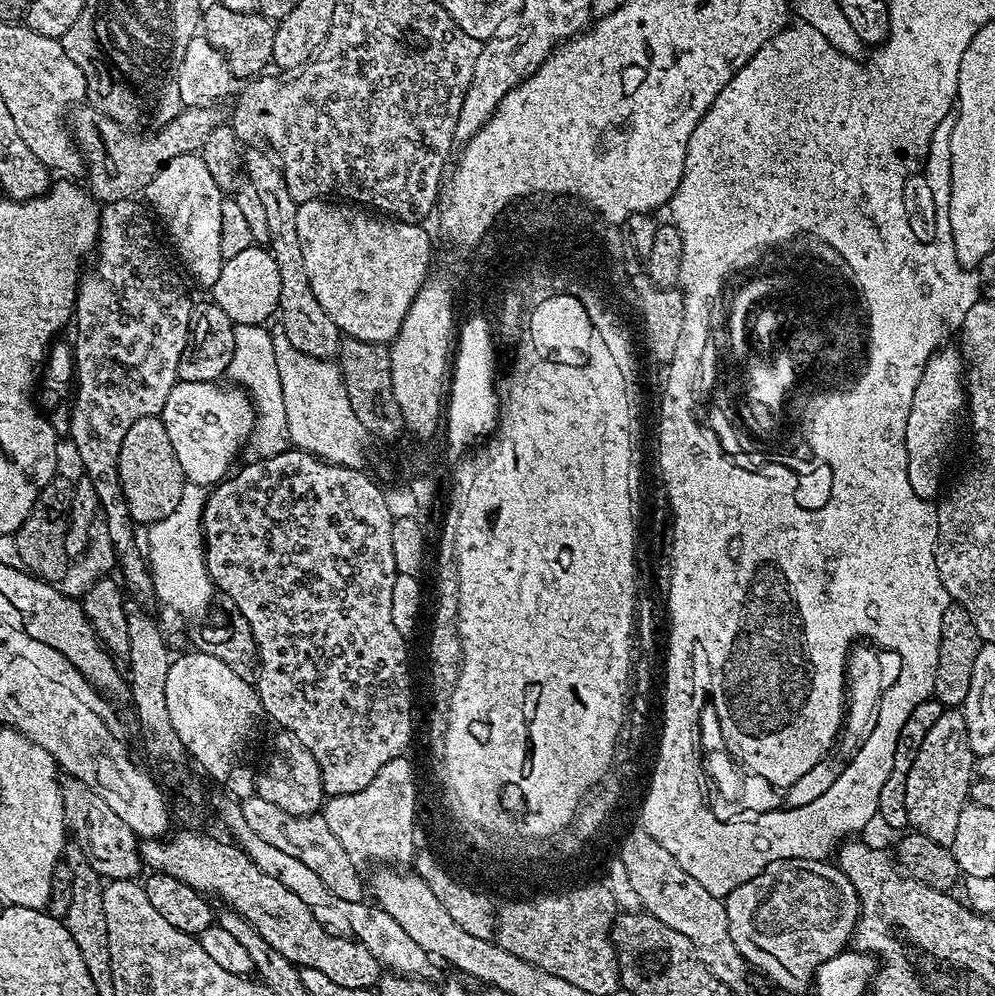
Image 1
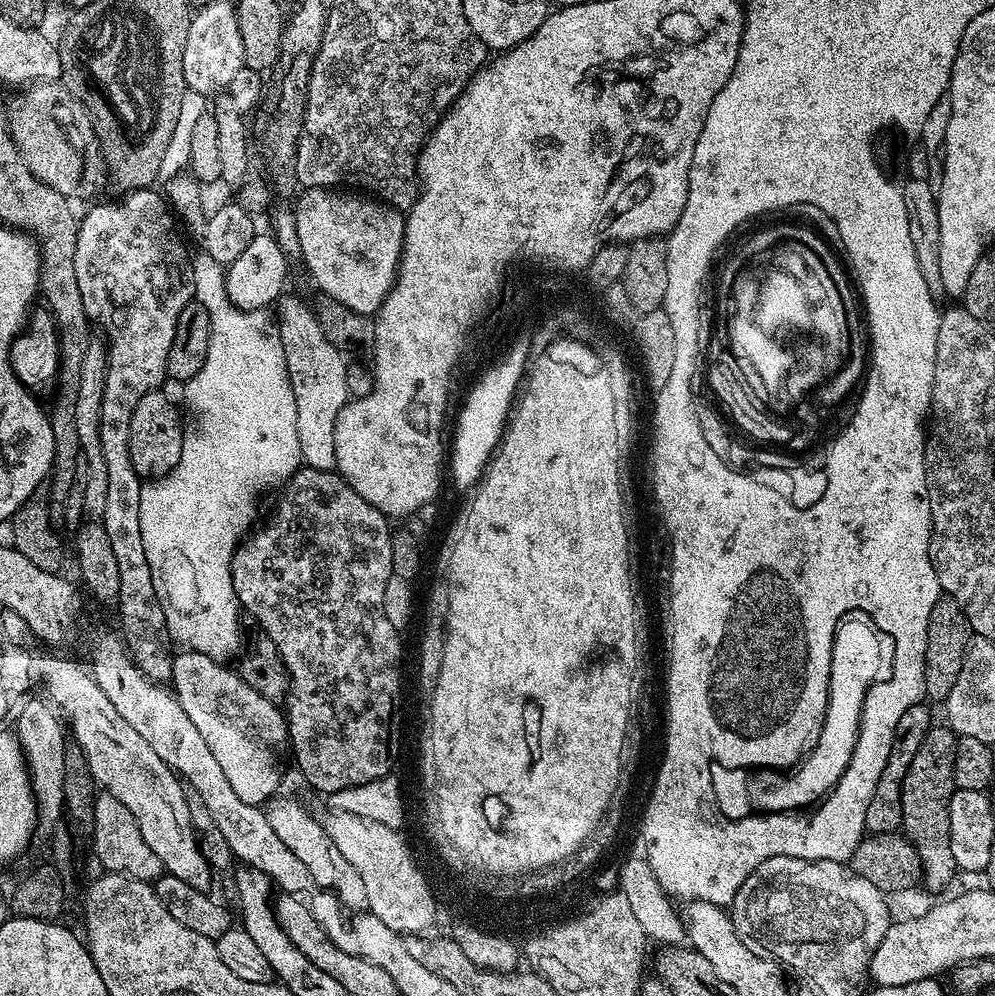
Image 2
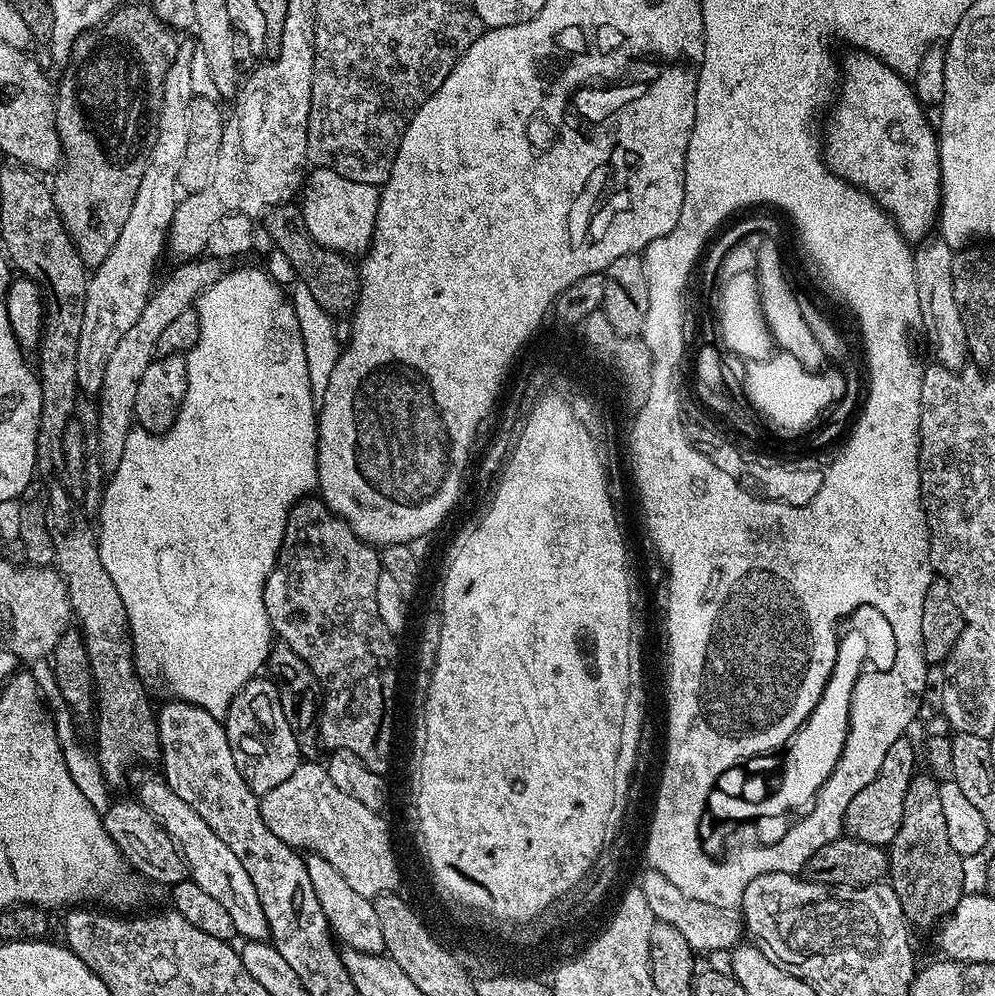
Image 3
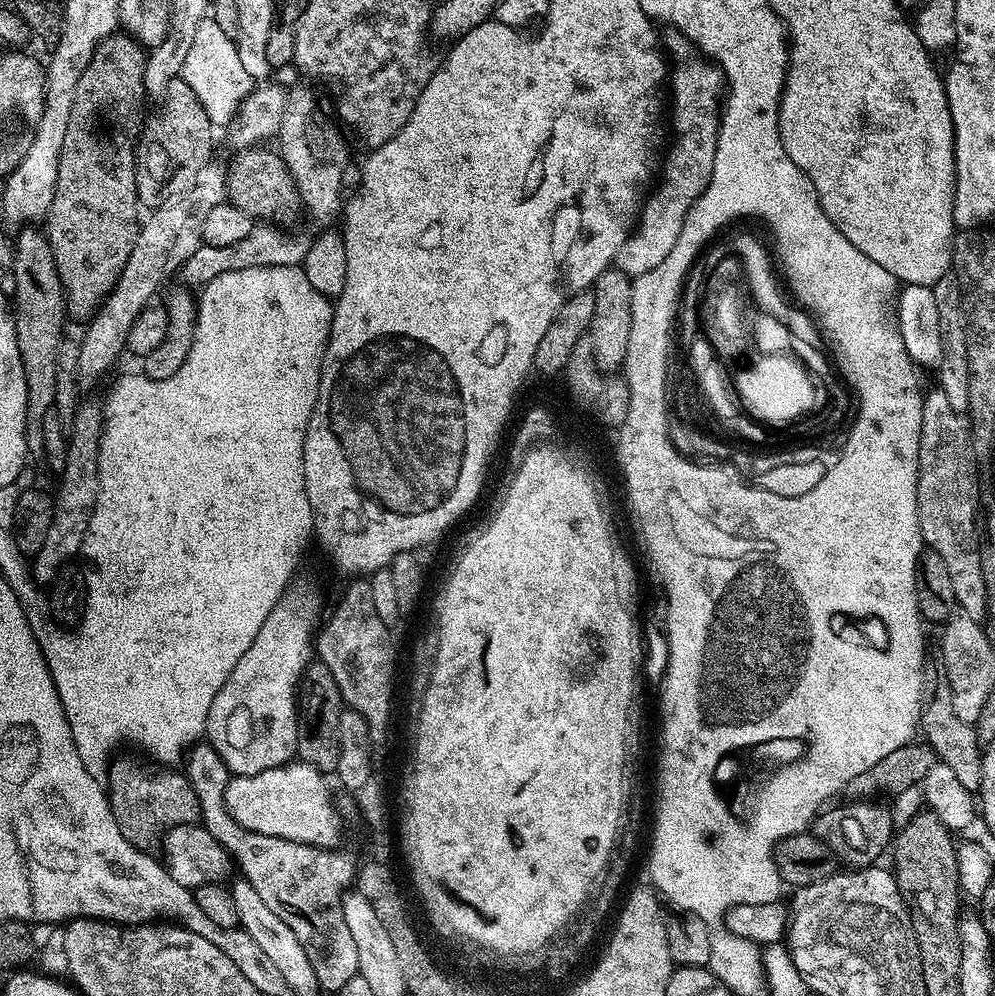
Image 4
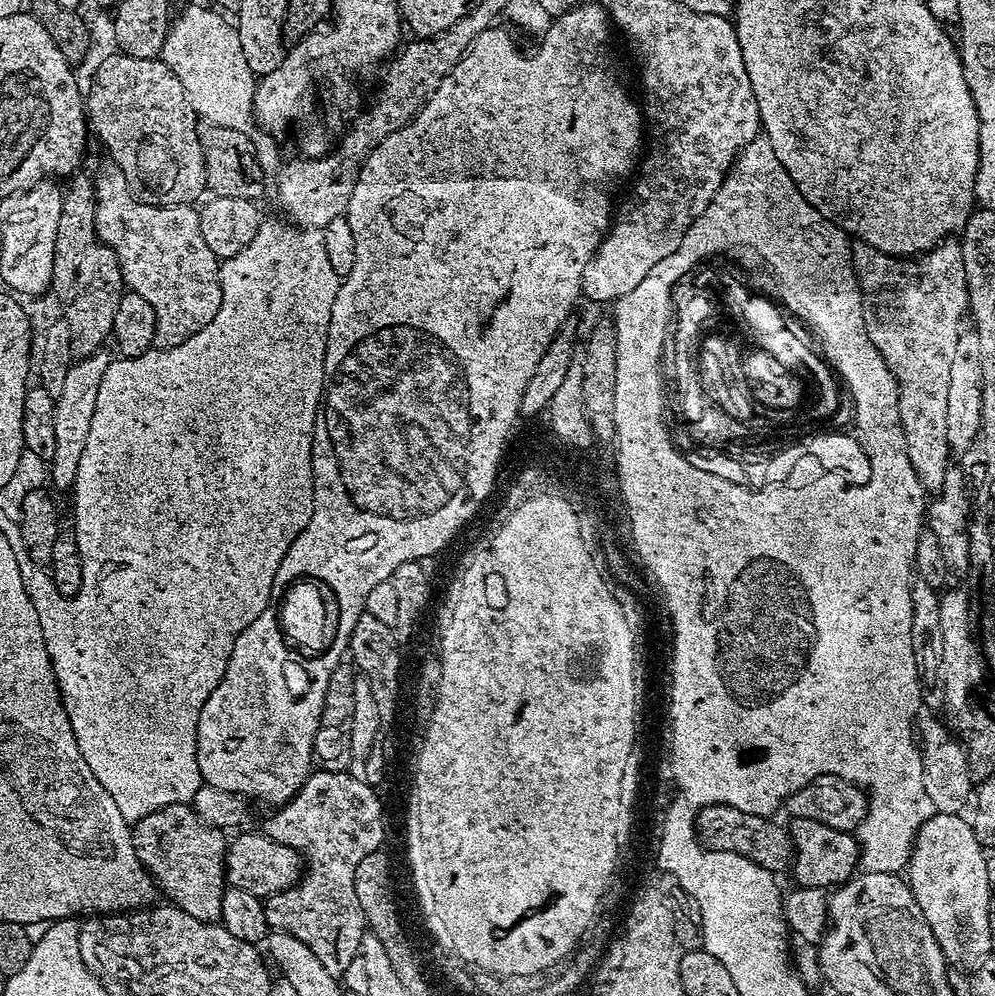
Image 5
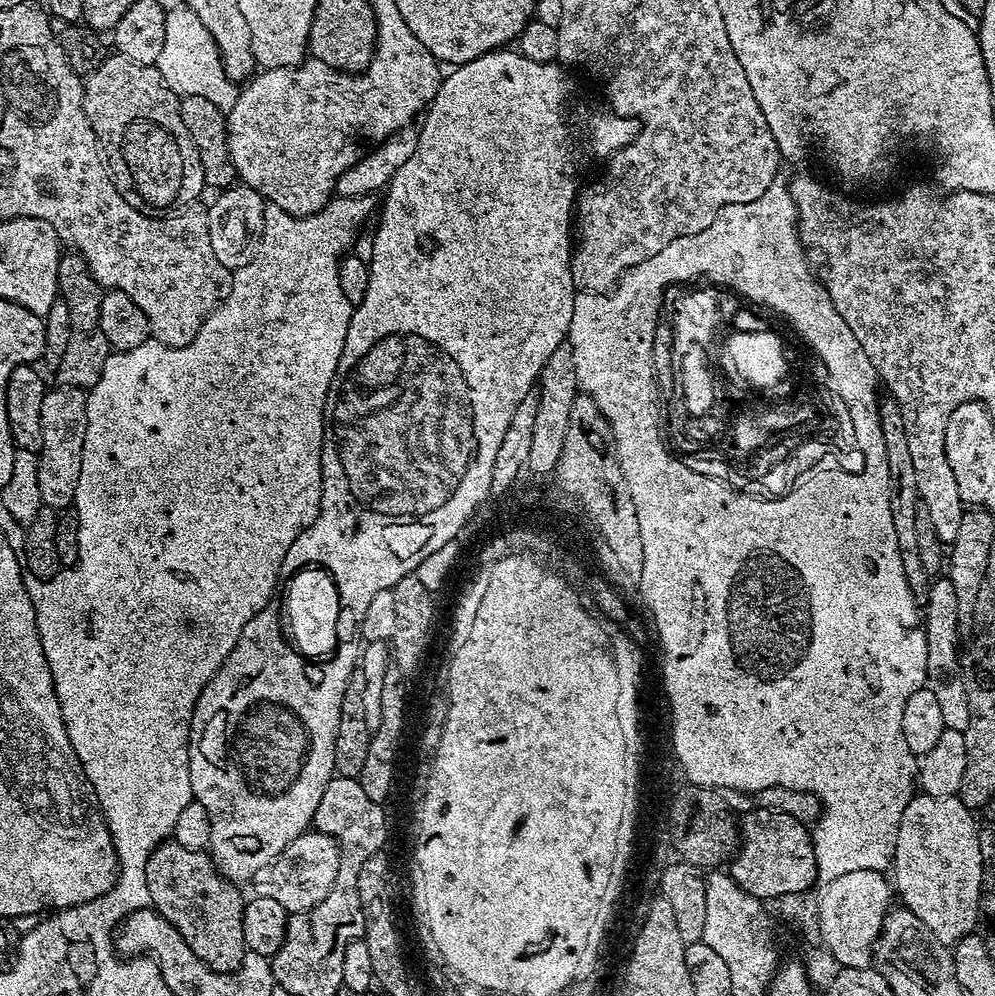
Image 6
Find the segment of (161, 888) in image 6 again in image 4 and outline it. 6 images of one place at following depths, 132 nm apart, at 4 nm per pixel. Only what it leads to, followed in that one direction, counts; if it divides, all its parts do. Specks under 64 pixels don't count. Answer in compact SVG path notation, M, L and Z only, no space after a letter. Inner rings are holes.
M124 756L121 760L113 759L106 769L108 800L112 804L112 813L118 822L118 830L122 830L124 837L141 850L151 849L151 844L155 840L157 843L167 829L179 824L195 825L200 820L200 803L183 771L173 770L168 766L148 764L139 764L138 761Z

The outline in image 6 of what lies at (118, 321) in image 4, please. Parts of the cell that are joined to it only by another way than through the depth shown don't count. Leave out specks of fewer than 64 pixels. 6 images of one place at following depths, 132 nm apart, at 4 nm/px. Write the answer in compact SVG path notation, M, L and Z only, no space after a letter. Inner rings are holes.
M56 386L42 398L42 446L38 453L38 490L43 505L58 510L69 509L75 501L82 466L82 450L86 440L86 406L88 392L83 388Z

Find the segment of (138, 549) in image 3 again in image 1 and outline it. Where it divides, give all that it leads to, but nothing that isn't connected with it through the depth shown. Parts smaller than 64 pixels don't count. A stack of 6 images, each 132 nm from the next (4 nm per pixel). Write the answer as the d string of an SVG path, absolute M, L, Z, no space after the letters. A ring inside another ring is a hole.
M235 325L234 327L234 354L230 358L227 375L232 376L231 383L242 386L244 391L252 398L252 407L256 409L256 425L252 428L250 448L256 451L257 457L273 456L279 452L287 452L290 448L288 437L286 411L282 402L282 387L276 362L274 362L274 342L272 332L261 325ZM185 483L178 506L147 529L146 559L152 573L151 591L156 592L157 598L166 607L184 616L203 617L213 607L214 585L208 577L208 567L204 561L204 533L200 527L205 499L206 492L201 485Z

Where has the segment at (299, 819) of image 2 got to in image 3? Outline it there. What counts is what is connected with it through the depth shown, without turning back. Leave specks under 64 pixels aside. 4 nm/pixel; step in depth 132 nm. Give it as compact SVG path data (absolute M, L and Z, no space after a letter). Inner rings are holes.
M315 854L305 859L304 865L310 874L310 886L314 886L318 902L322 906L322 914L326 914L328 926L332 929L333 937L338 938L344 948L353 948L359 952L384 952L384 939L382 938L382 925L378 923L375 903L369 897L357 894L349 886L346 878L326 862L326 858Z

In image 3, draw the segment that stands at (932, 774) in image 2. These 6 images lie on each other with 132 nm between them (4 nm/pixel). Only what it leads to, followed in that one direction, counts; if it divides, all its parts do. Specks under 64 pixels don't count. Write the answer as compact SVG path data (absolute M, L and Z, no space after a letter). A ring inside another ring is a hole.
M917 774L912 777L910 790L902 806L902 826L894 834L887 849L888 875L898 902L902 902L904 919L909 925L928 928L939 925L944 917L950 915L965 895L964 864L965 857L950 846L946 834L946 817L942 811L941 782L931 774Z

